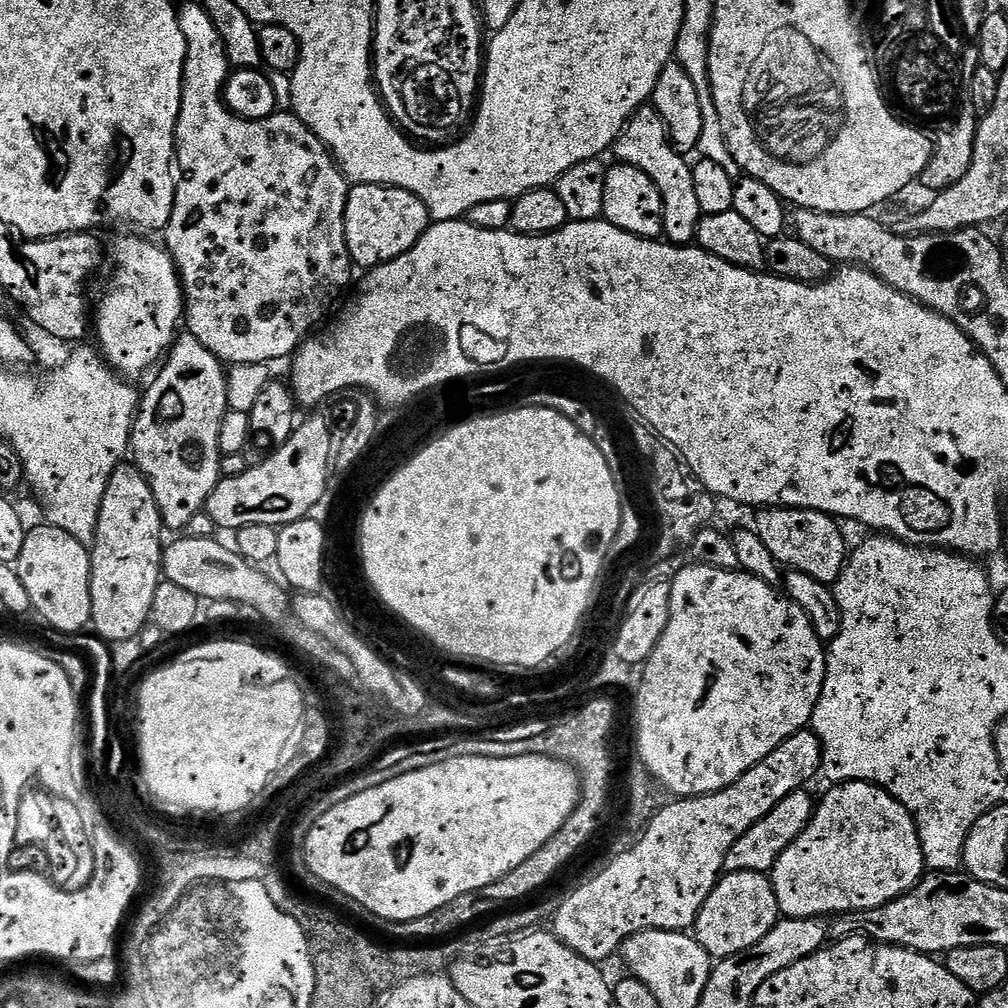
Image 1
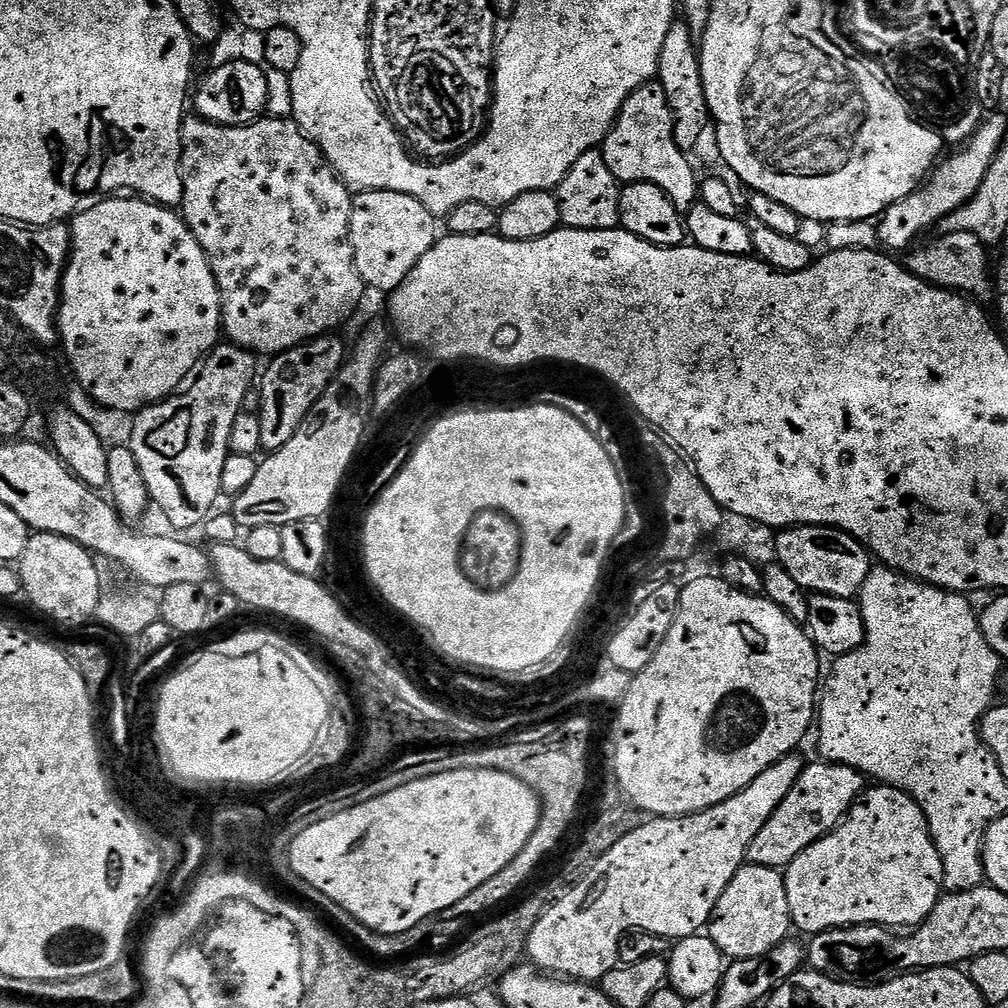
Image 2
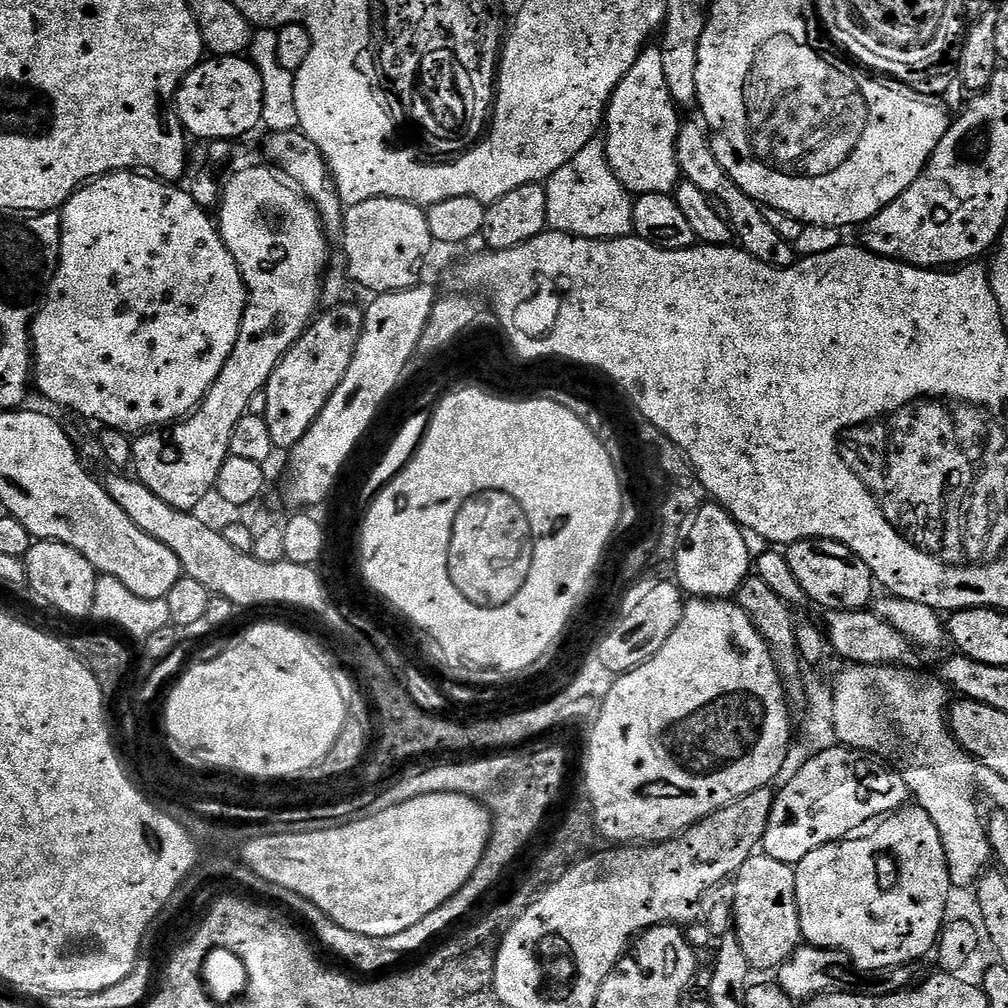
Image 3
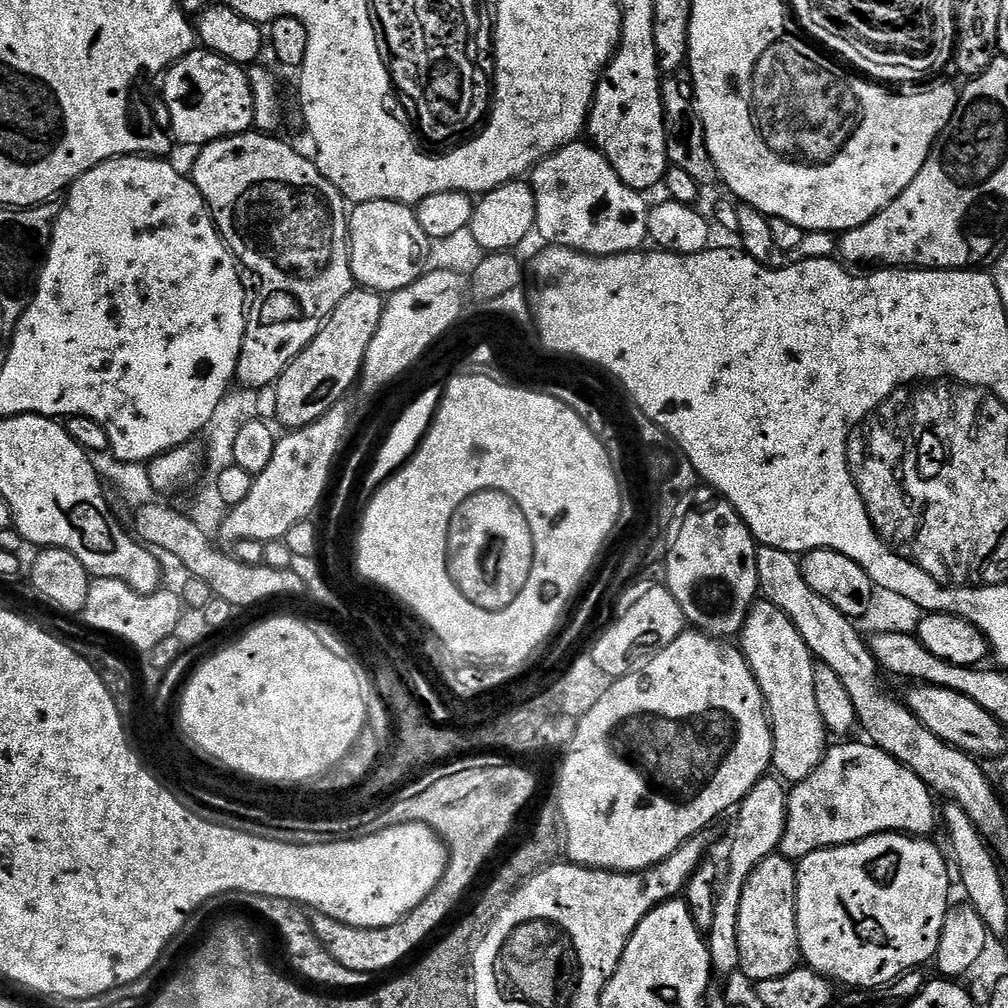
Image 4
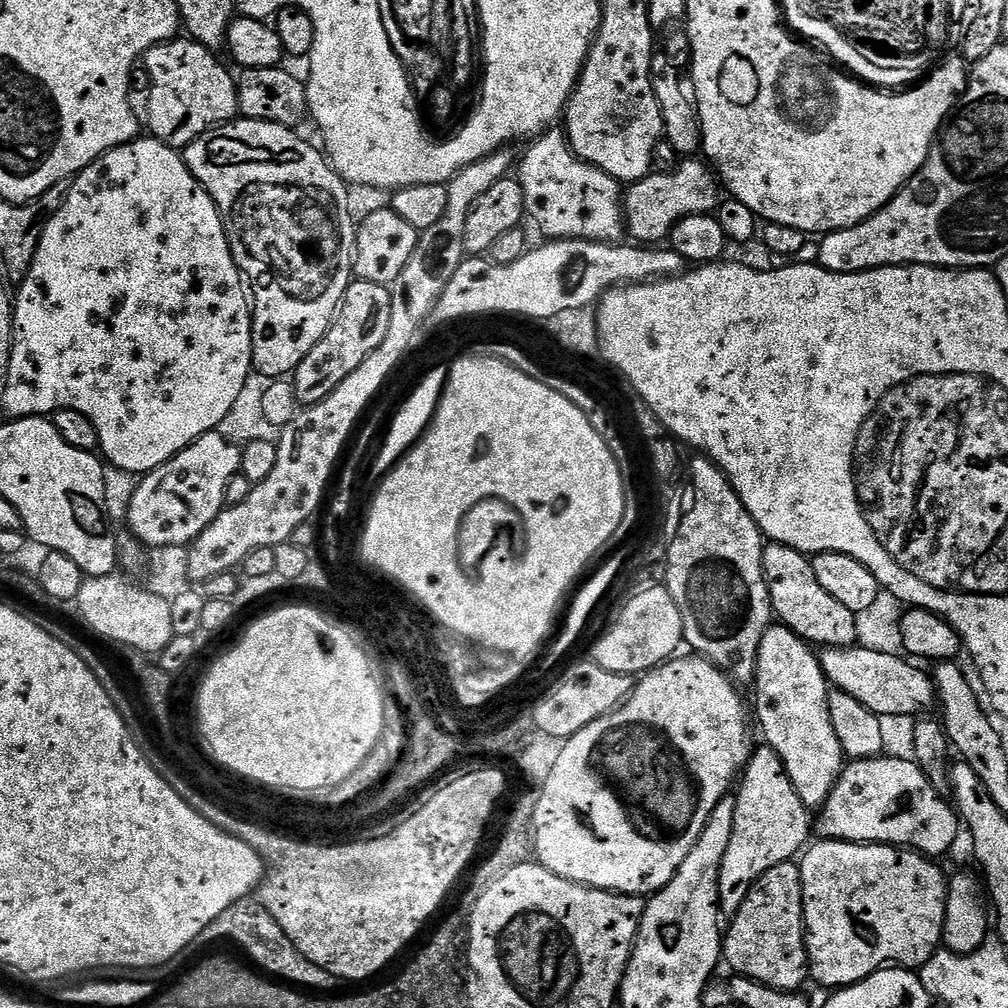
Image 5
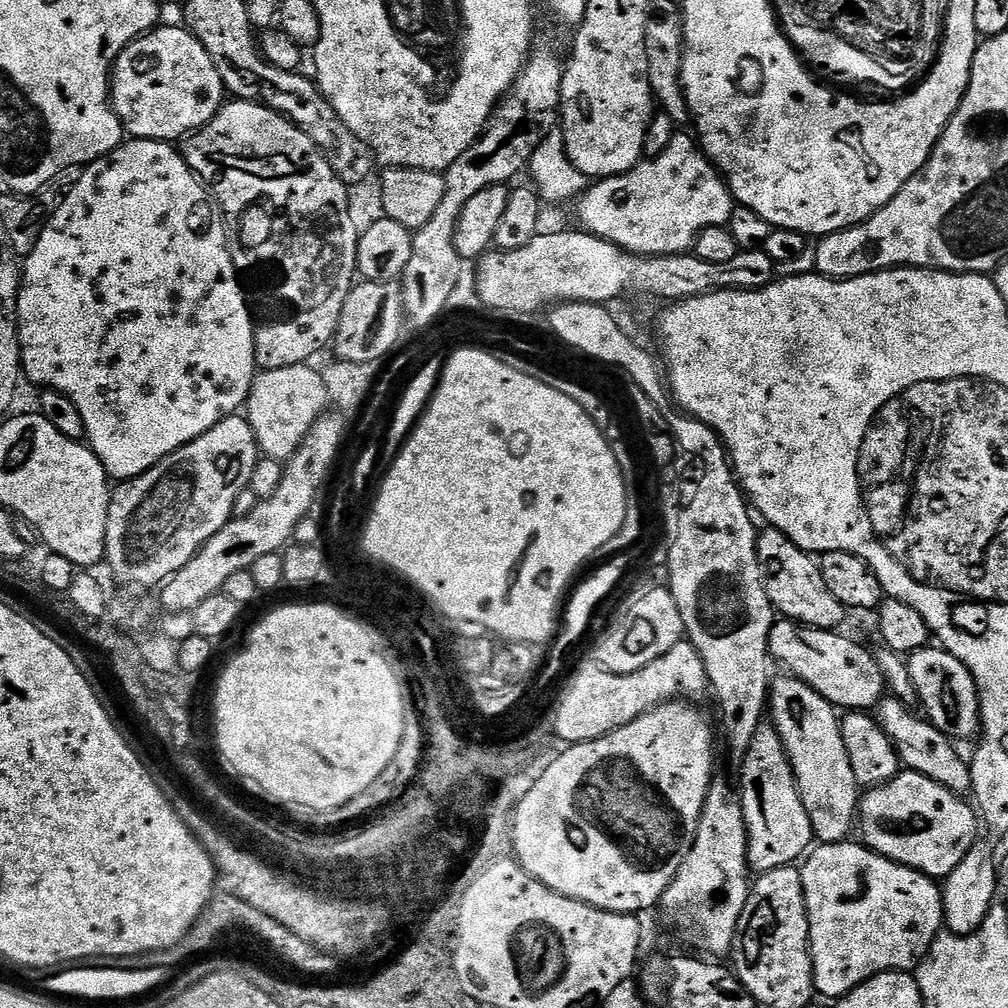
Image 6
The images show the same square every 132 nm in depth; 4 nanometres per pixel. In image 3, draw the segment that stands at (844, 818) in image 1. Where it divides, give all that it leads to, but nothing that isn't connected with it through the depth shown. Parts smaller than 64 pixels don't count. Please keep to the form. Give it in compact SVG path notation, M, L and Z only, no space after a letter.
M905 806L891 813L875 825L869 836L857 835L855 838L838 840L834 844L827 844L802 858L796 869L796 905L800 919L800 934L803 943L813 944L815 948L833 948L835 952L843 952L849 961L857 964L860 972L877 972L878 970L891 970L911 965L911 960L920 960L928 951L930 953L937 947L941 929L946 923L944 911L948 908L948 895L954 892L950 882L950 874L946 866L946 854L942 850L942 838L938 834L938 826L930 822L930 814L919 806Z

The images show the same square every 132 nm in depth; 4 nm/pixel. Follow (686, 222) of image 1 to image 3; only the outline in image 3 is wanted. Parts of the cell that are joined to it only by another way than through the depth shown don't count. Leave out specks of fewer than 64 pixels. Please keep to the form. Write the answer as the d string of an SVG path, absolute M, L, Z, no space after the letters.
M645 47L626 78L618 82L606 113L608 162L618 182L630 193L642 196L675 193L682 179L676 161L676 139L682 123L679 114L666 86L659 47Z

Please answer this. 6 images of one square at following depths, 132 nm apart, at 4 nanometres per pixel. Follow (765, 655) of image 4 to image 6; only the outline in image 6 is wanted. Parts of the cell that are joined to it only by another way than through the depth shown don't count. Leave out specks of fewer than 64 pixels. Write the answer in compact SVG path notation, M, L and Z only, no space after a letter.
M780 674L773 679L770 689L770 723L778 730L782 742L788 751L788 760L792 764L792 772L796 775L798 794L802 798L802 806L806 806L806 814L810 814L810 826L813 837L820 844L842 844L858 824L858 809L862 789L854 778L854 770L850 767L850 758L846 758L846 742L842 742L840 729L841 717L837 709L822 694L818 694L810 686L802 683L797 676Z

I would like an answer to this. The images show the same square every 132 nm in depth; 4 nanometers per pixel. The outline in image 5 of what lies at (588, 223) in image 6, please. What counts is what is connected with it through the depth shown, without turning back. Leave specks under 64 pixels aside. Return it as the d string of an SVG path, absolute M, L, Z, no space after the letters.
M684 158L677 163L675 170L673 172L656 172L655 174L649 174L644 177L643 180L635 181L631 185L632 188L623 193L622 199L623 199L623 215L624 215L624 222L626 225L626 232L627 235L630 237L633 241L639 242L641 245L644 246L656 246L659 245L661 242L667 241L669 237L672 235L672 227L678 223L679 220L682 218L686 218L687 216L702 216L708 213L711 213L713 209L717 207L718 204L718 195L716 196L716 184L718 188L718 180L717 177L714 175L713 169L709 167L707 163L703 159L700 158Z

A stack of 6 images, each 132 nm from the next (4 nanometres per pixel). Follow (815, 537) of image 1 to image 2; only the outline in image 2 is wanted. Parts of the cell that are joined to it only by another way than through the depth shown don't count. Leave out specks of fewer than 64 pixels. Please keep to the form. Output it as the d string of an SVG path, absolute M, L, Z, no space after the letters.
M797 524L795 528L786 528L775 533L776 560L784 567L786 574L798 582L804 591L811 594L830 594L834 598L852 600L859 597L868 573L874 567L873 557L867 548L860 544L848 532L840 532L836 528L827 528L821 524Z

